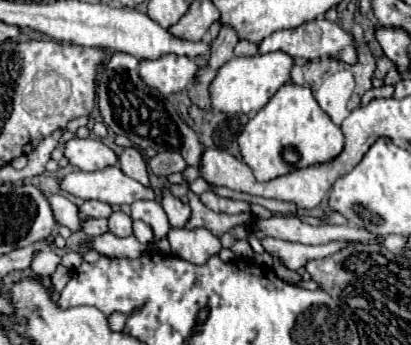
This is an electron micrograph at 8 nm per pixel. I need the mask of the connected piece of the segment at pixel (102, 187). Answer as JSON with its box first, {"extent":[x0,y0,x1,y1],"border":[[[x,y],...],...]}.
{"extent":[60,167,154,205],"border":[[[104,167],[100,171],[72,171],[62,177],[60,189],[80,199],[98,199],[108,205],[130,205],[138,199],[154,197],[152,189],[128,179],[118,167]]]}

